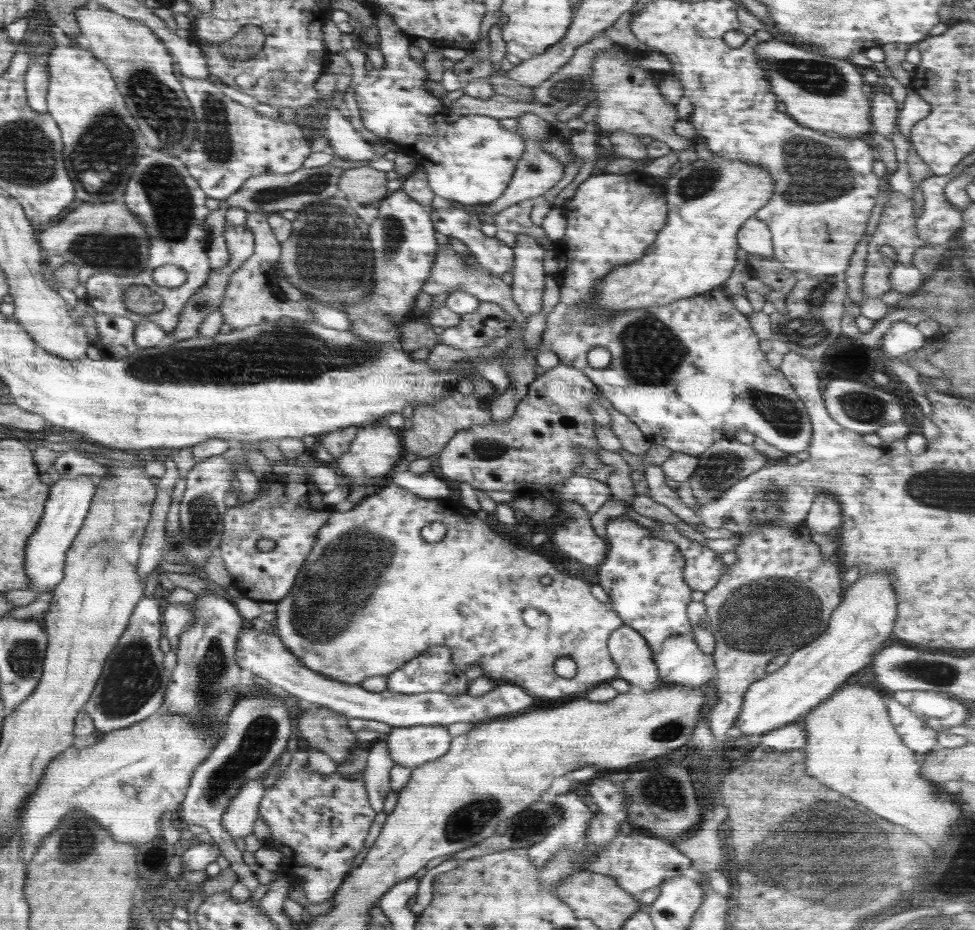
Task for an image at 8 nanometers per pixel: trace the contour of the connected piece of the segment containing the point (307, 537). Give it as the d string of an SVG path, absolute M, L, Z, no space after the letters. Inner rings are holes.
M312 451L296 459L282 458L280 464L300 466L304 474L295 480L276 473L262 477L254 498L228 508L223 518L224 532L218 554L230 575L235 594L257 602L277 602L290 592L299 569L317 542L318 530L324 527L335 509L322 501L324 492L312 479L314 468L322 464ZM259 540L272 540L276 547L262 552L257 548Z

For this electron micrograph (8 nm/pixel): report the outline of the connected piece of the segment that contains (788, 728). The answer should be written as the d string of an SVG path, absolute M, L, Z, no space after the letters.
M793 721L780 728L768 731L757 737L758 747L761 751L772 750L786 752L788 750L802 750L807 744L806 729L802 722Z

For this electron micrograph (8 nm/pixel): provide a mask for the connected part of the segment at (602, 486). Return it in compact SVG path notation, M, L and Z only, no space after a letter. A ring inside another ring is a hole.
M574 474L564 480L563 486L557 490L555 500L574 500L592 515L610 498L610 495L611 491L607 484Z

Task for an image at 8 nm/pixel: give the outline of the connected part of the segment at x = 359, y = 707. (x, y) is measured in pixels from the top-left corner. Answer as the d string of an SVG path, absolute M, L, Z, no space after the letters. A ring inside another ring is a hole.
M254 627L244 628L238 635L236 642L236 661L242 669L250 671L254 677L261 677L270 684L275 684L301 701L311 703L313 706L327 707L330 711L351 718L364 718L364 720L378 720L385 722L392 728L410 726L440 726L448 727L456 722L478 724L486 720L500 720L508 716L528 712L540 706L536 704L536 697L514 683L500 682L494 690L480 696L467 693L449 695L443 692L425 692L418 694L398 694L384 690L384 692L370 692L356 684L344 684L332 678L326 678L318 672L306 668L298 657L294 656L287 646L280 640L277 633L268 633Z

